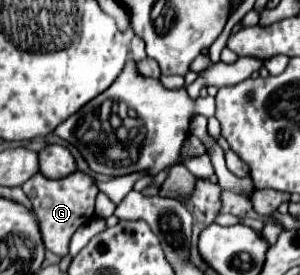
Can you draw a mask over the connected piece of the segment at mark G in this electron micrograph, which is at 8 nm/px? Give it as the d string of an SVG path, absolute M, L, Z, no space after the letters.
M79 170L65 178L59 178L59 180L49 180L43 174L35 174L21 188L33 204L33 212L39 220L39 230L41 230L45 248L57 256L65 256L73 232L79 226L91 222L91 218L95 214L95 196L99 194L97 180Z

